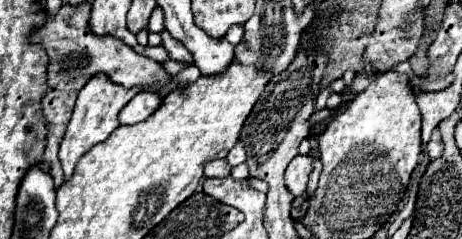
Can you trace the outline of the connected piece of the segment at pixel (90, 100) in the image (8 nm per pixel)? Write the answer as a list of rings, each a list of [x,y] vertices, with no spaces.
[[[104,73],[94,75],[78,93],[76,99],[76,107],[72,113],[72,119],[68,123],[68,129],[64,133],[64,139],[60,143],[60,161],[62,161],[62,169],[64,169],[64,181],[68,181],[72,177],[72,171],[78,163],[78,159],[92,149],[96,143],[104,141],[110,137],[110,133],[120,125],[118,121],[118,113],[122,111],[122,107],[138,93],[140,89],[126,89],[118,83],[112,83]]]

